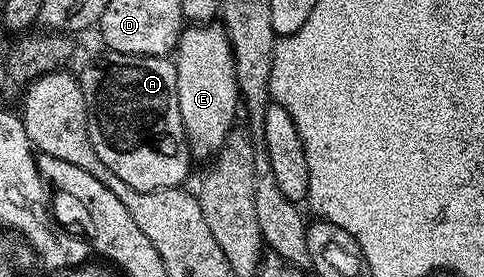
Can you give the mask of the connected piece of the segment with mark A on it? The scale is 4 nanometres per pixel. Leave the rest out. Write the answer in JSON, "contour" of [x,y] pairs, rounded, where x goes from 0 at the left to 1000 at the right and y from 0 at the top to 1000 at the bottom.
{"contour":[[[223,184],[215,217],[167,260],[167,300],[180,386],[180,466],[200,542],[200,570],[275,671],[275,686],[306,693],[384,668],[399,567],[386,523],[382,455],[374,440],[374,383],[366,368],[366,253],[345,202],[262,202],[254,188]]]}

